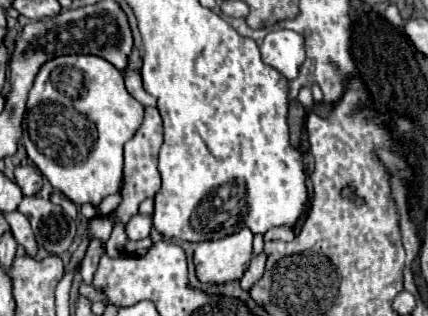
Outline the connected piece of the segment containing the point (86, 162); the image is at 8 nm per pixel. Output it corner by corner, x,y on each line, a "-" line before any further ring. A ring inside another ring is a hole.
60,56
46,62
30,90
26,104
26,132
22,142
28,158
40,168
54,190
60,190
74,204
98,206
106,196
118,194
122,184
124,144
136,134
144,120
144,106
132,98
124,86
122,74
100,56

